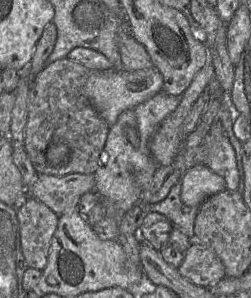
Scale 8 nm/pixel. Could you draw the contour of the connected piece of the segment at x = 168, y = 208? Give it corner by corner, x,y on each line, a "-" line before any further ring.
177,182
169,191
167,197
158,203
140,201
136,203
147,213
158,212
166,216
180,231
190,239
194,239
194,224
199,207
185,205
181,199
182,184

